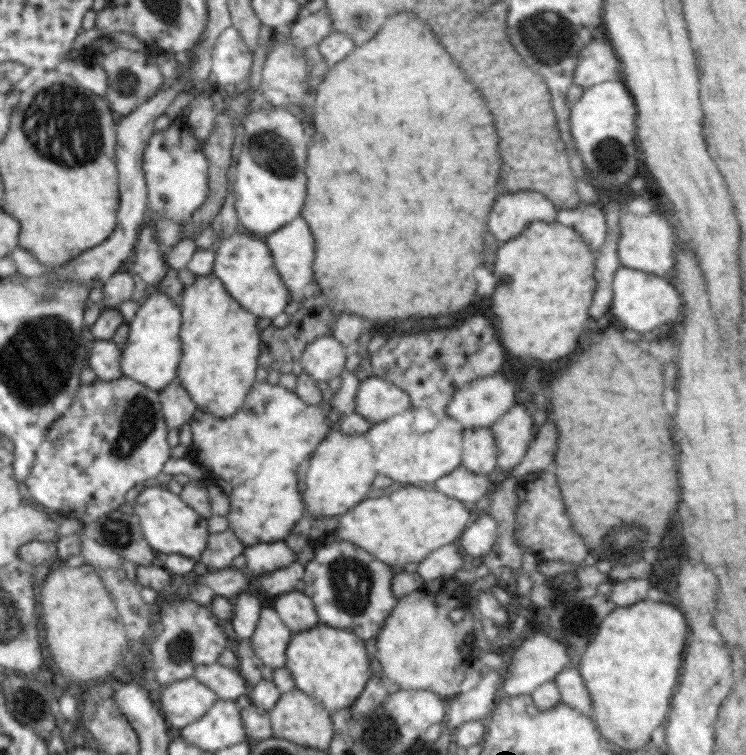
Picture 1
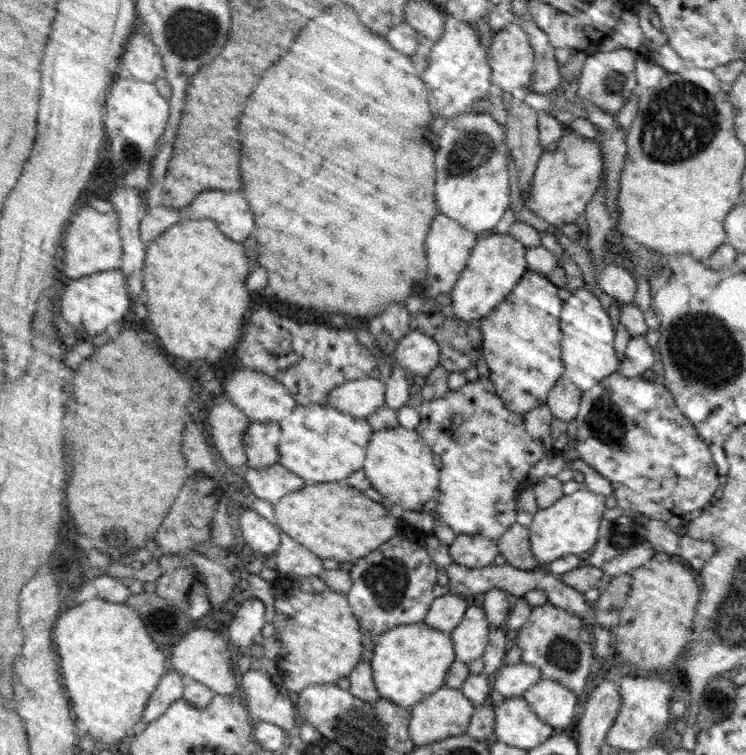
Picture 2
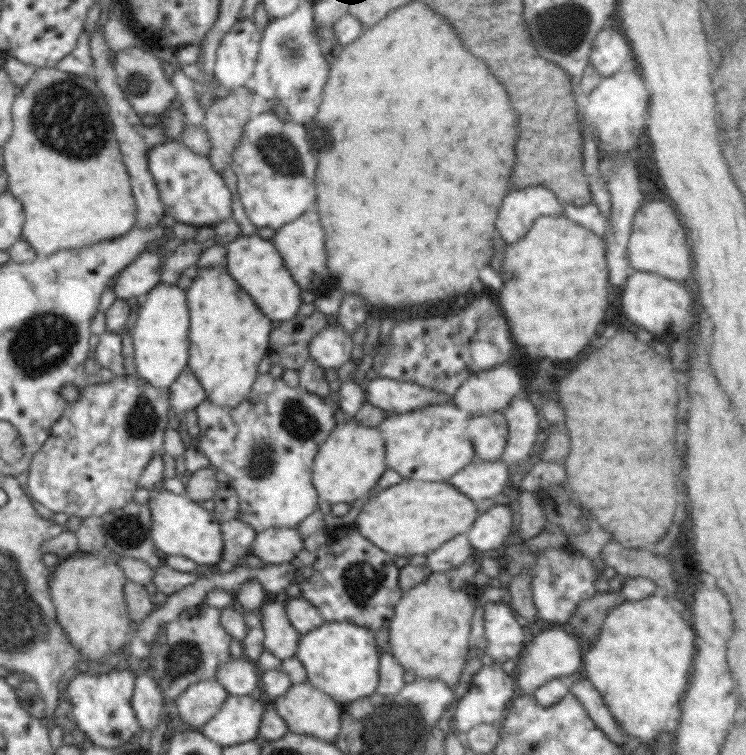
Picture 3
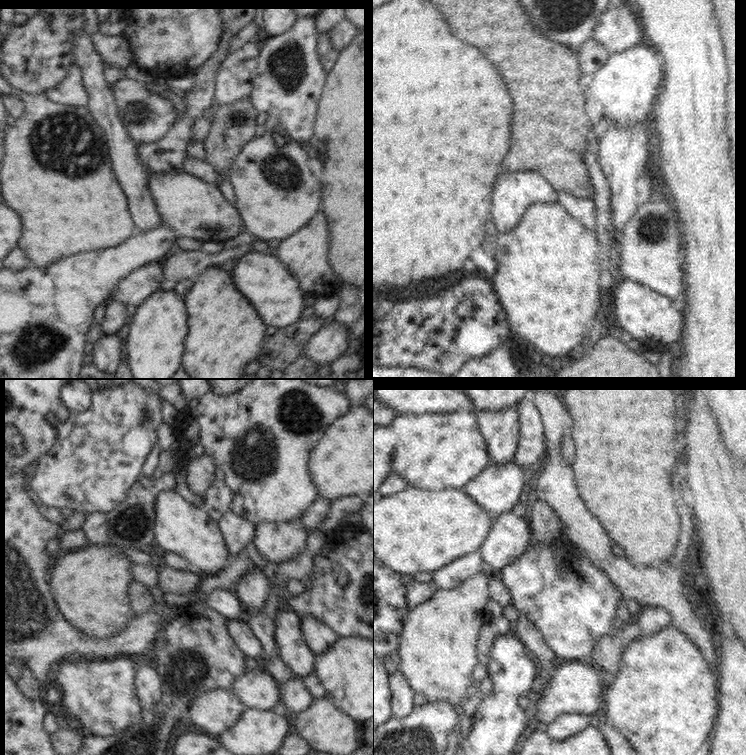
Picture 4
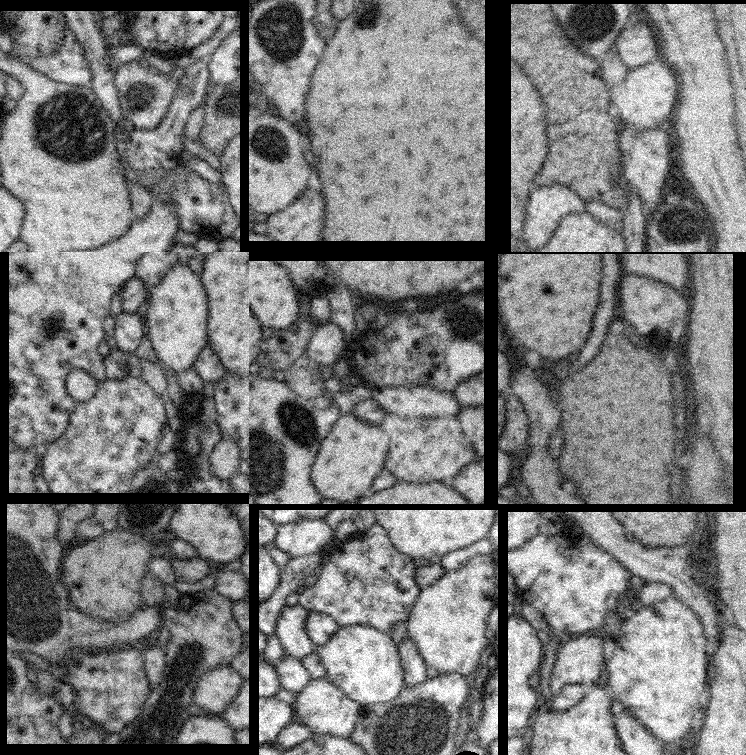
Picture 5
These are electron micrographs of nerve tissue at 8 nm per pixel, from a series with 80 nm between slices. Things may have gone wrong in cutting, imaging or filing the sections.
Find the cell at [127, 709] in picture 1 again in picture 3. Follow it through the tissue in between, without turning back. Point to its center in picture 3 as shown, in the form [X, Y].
[147, 699]

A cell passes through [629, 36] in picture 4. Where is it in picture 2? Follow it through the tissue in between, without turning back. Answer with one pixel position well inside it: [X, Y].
[141, 60]

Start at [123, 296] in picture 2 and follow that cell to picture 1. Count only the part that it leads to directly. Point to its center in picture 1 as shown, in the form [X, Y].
[644, 302]

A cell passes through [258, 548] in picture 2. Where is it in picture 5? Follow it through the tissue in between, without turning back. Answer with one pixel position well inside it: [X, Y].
[518, 523]

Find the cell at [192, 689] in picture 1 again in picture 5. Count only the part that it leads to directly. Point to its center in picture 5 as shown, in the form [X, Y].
[215, 691]

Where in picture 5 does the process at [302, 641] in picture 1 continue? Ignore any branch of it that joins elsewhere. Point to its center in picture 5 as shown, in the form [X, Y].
[362, 663]

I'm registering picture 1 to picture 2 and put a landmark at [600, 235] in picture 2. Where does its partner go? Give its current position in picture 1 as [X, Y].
[145, 235]

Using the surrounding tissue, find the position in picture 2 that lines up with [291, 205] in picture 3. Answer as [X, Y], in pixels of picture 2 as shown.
[454, 205]

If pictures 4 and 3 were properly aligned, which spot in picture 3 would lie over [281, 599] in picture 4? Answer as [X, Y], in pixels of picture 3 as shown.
[277, 589]

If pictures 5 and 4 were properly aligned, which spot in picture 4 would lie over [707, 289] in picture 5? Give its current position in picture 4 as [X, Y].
[705, 302]

